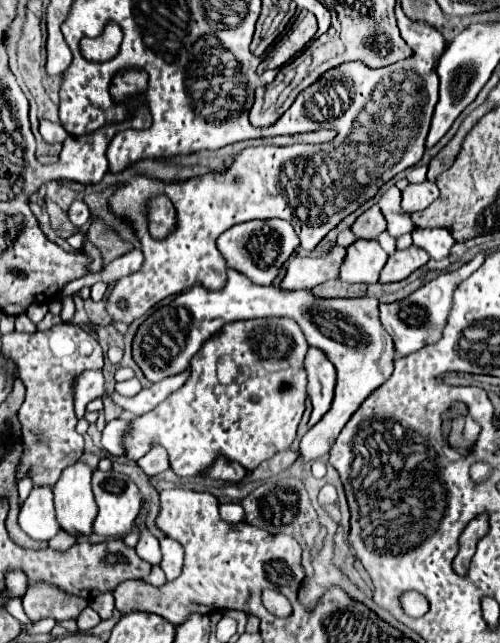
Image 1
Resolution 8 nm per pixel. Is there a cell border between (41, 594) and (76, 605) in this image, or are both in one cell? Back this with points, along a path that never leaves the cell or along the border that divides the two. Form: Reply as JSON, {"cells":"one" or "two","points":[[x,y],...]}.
{"cells":"one","points":[[59,602]]}

